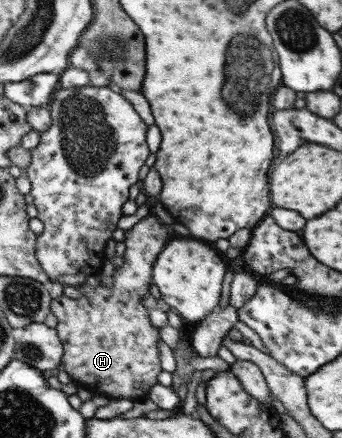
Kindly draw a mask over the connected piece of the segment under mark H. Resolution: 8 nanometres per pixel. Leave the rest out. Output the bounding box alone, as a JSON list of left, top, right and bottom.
[51,213,170,399]

